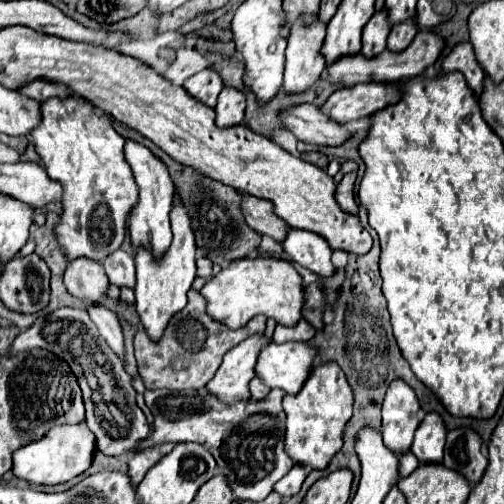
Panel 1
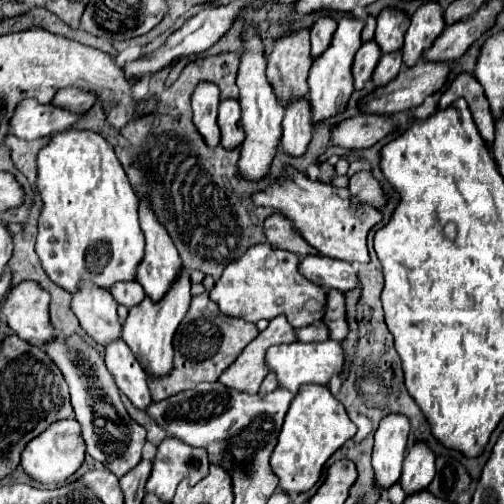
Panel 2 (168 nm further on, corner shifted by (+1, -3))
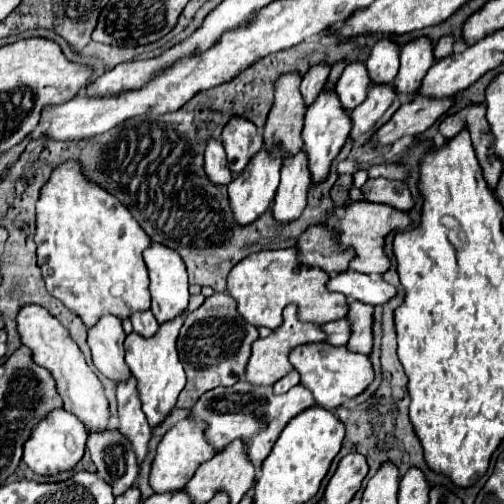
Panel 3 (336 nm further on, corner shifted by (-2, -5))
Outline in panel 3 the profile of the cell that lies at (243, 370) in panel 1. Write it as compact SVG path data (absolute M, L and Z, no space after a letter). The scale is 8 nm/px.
M289 304L283 310L283 326L277 328L277 330L273 330L267 338L259 338L253 344L253 354L251 354L249 364L247 364L245 380L249 380L251 384L257 384L257 386L271 386L279 378L283 378L285 374L289 374L293 370L293 366L289 362L289 352L295 346L299 346L299 344L325 342L325 340L327 340L327 334L321 330L321 326L319 324L301 322L297 317L297 306Z

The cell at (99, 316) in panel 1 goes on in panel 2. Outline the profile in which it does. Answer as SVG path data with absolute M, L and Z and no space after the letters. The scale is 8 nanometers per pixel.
M122 338L112 340L110 344L106 344L104 354L106 354L106 366L110 368L118 388L132 400L136 408L144 410L152 402L146 384L146 372L130 352L128 344Z

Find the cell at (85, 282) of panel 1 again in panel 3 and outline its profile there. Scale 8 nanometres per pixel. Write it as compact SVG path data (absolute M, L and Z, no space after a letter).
M101 318L101 322L89 330L89 348L93 354L95 368L113 382L127 382L131 376L129 366L125 364L125 332L117 318Z

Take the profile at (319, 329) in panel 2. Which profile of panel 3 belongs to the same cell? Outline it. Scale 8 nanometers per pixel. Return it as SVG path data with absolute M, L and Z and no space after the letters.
M347 318L329 322L329 324L323 326L323 330L327 334L327 342L333 344L333 346L345 346L349 336L351 336L351 324L349 324Z

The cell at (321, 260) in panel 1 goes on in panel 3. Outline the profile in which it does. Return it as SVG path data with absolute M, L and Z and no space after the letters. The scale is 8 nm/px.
M351 270L331 276L329 290L341 292L349 300L359 300L371 306L383 306L397 294L397 288L387 284L381 276L367 276Z

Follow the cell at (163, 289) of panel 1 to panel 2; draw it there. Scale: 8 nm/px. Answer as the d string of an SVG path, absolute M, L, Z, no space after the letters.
M182 268L178 278L172 282L170 290L158 302L152 302L150 296L146 296L140 304L130 308L128 318L124 322L124 328L122 328L122 338L130 346L130 350L134 352L134 356L138 358L138 362L142 364L142 368L148 374L162 376L164 372L170 372L172 356L174 356L172 338L174 338L178 324L182 322L182 318L188 312L190 298L192 298L190 296L190 276L188 276L186 268Z

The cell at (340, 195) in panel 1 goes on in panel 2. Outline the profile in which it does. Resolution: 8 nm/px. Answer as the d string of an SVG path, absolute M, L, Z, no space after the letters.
M356 172L350 178L348 192L354 204L368 204L372 208L382 208L386 204L386 196L380 188L380 182L374 180L370 172Z

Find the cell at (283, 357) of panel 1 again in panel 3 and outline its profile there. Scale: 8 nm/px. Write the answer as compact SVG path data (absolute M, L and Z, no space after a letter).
M329 342L297 346L293 348L289 358L293 368L301 374L301 384L313 392L317 404L325 410L337 408L345 400L357 398L361 392L369 388L369 384L375 378L375 372L367 354L351 352L345 346L331 346Z

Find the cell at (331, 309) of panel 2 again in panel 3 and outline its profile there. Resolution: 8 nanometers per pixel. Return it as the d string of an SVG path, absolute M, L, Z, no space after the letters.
M361 302L349 304L349 322L353 322L353 334L349 338L347 348L353 352L371 354L373 350L373 312L375 308Z

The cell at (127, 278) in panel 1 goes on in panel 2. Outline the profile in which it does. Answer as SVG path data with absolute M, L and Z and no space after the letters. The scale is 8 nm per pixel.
M138 280L118 282L118 284L112 286L110 292L114 294L118 304L124 304L128 308L132 308L138 302L142 302L142 298L144 298L144 290L142 290L142 284L138 284Z

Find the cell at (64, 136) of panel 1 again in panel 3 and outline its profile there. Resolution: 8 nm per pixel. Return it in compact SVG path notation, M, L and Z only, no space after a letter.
M77 162L55 168L51 182L43 186L37 202L35 244L47 292L77 314L85 328L93 328L105 314L125 320L135 312L149 310L151 296L143 250L151 246L151 240L115 196L85 182Z

